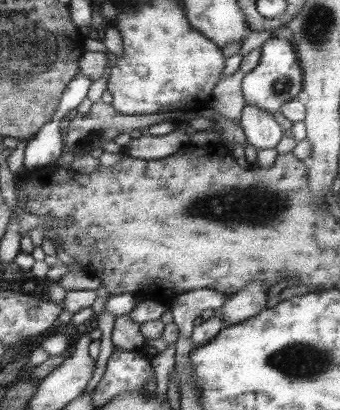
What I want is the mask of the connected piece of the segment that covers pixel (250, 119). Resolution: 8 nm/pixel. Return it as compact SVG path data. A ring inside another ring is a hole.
M244 106L237 122L245 134L245 142L256 150L274 148L282 138L282 129L274 122L273 116L252 106Z

